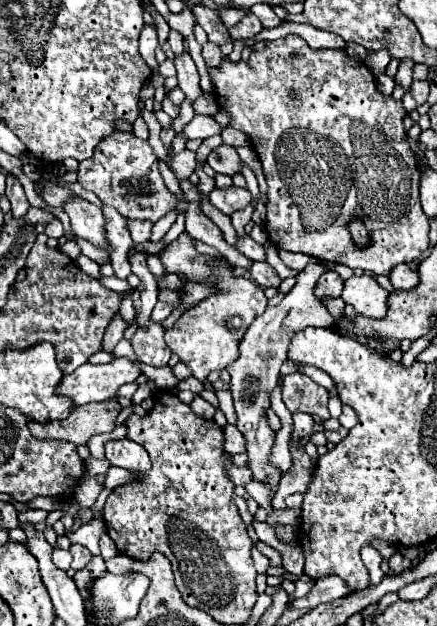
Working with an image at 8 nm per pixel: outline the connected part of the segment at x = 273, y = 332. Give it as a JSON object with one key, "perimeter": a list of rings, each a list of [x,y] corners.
{"perimeter":[[[314,260],[310,262],[298,276],[296,276],[296,286],[284,296],[284,300],[276,308],[266,308],[264,314],[260,314],[250,328],[246,330],[242,342],[240,342],[240,356],[234,360],[226,370],[232,376],[230,390],[234,394],[234,408],[236,408],[236,428],[244,434],[246,438],[246,454],[248,454],[248,468],[252,470],[252,480],[264,482],[270,486],[272,496],[278,490],[278,482],[282,472],[270,464],[270,454],[274,446],[276,432],[270,430],[268,420],[266,420],[266,410],[270,408],[270,392],[278,384],[280,376],[280,366],[286,360],[288,354],[288,344],[294,336],[294,332],[306,328],[306,326],[324,326],[330,328],[334,324],[334,318],[326,310],[326,306],[314,298],[314,284],[324,274],[326,268]]]}

